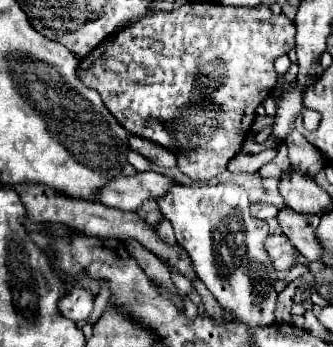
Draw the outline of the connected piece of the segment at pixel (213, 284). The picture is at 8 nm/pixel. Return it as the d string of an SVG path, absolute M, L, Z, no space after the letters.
M214 184L214 186L174 186L160 202L160 212L172 222L176 242L184 246L194 262L194 270L198 278L206 284L206 288L214 294L218 304L232 314L232 322L244 324L250 330L266 328L274 324L274 310L278 302L276 284L276 268L270 264L270 256L264 248L268 232L268 222L250 214L248 192L236 184Z

